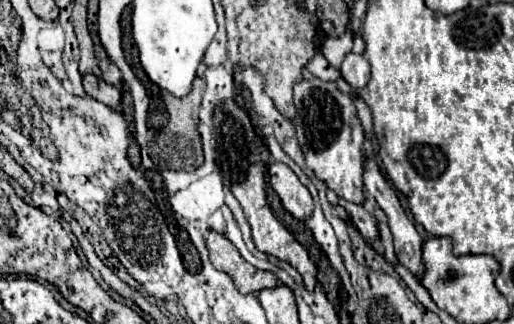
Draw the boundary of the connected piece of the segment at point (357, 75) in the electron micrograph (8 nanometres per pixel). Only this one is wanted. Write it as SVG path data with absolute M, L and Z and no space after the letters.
M347 54L339 70L345 82L353 88L365 88L365 84L369 82L369 62L359 54Z

